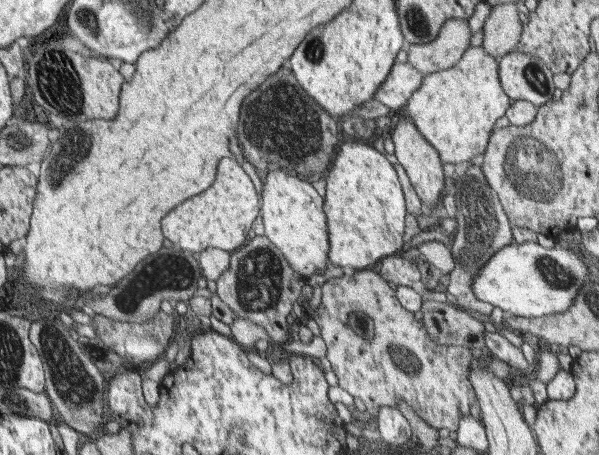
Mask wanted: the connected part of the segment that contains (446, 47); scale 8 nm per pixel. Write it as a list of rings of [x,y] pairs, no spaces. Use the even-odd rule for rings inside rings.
[[[449,19],[434,41],[408,47],[407,62],[424,75],[450,69],[470,47],[472,34],[468,20]]]

